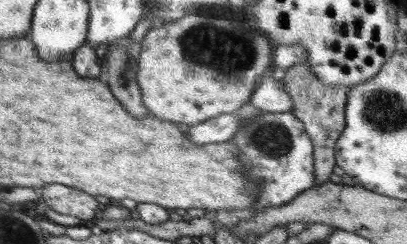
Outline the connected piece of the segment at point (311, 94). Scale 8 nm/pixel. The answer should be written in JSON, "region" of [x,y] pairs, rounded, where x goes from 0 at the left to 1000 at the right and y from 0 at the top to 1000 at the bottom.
{"region":[[[752,254],[705,283],[690,336],[695,340],[698,369],[715,393],[720,471],[744,500],[749,545],[767,578],[771,713],[776,725],[767,766],[789,758],[801,742],[811,742],[808,717],[828,701],[823,582],[843,529],[850,525],[845,467],[857,357],[784,332]]]}

